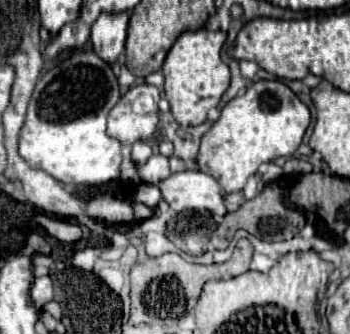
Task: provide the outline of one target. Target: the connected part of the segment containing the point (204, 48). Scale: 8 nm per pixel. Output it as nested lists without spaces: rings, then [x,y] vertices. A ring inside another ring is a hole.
[[[196,30],[196,32],[184,32],[178,36],[174,46],[170,48],[164,64],[162,64],[162,76],[164,76],[164,94],[170,102],[170,110],[180,126],[196,126],[206,120],[206,114],[210,108],[216,108],[222,94],[226,92],[230,84],[230,70],[220,60],[220,48],[224,44],[222,32],[210,32],[210,30]]]

